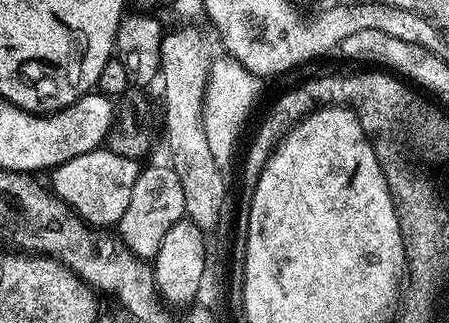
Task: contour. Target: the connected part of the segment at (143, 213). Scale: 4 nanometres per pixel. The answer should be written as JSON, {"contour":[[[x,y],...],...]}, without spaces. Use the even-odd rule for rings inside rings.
{"contour":[[[168,164],[150,166],[139,173],[136,184],[132,184],[132,196],[128,208],[116,223],[116,233],[137,258],[152,260],[160,252],[168,228],[176,224],[186,213],[184,208],[184,188],[180,188],[180,176]]]}

